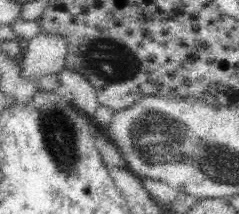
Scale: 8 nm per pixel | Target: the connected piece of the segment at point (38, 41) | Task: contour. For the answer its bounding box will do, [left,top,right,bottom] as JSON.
[20,32,68,81]

